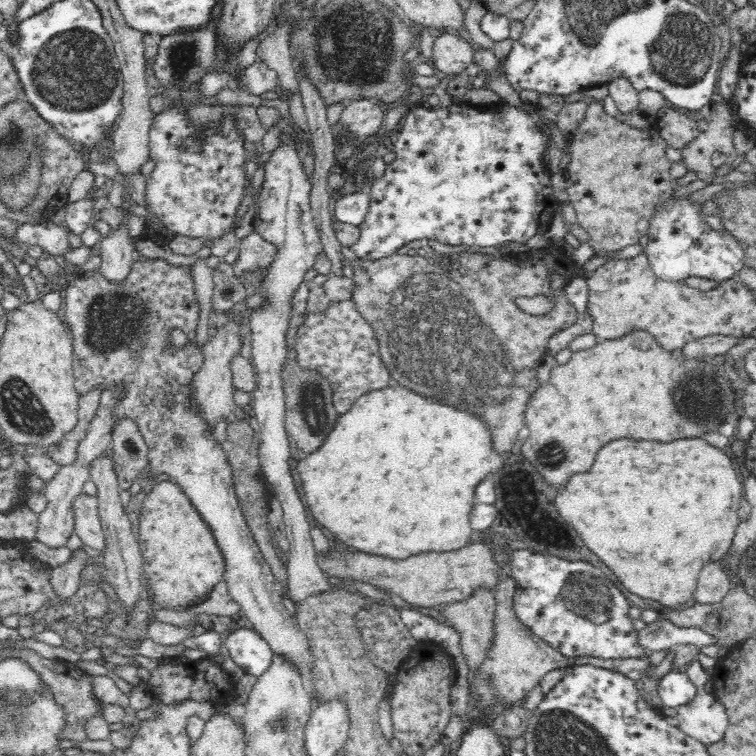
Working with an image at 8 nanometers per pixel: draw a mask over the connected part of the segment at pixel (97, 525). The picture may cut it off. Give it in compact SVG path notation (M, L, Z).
M80 494L74 502L75 530L76 536L82 540L84 546L94 550L104 551L106 539L101 518L97 509L97 496Z

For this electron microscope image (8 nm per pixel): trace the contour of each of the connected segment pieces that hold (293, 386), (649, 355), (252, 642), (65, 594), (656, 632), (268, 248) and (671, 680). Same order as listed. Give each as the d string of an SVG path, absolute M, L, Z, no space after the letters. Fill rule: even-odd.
M288 359L283 371L283 390L285 393L285 430L296 442L298 448L307 455L316 452L334 429L338 414L332 406L330 383L314 372L302 371L295 360Z
M631 329L622 337L599 340L588 350L574 352L566 364L552 368L550 378L540 384L535 396L530 397L524 416L530 436L524 439L522 455L548 482L562 484L568 480L570 472L586 472L594 462L598 448L612 438L632 436L666 442L718 432L724 425L723 421L731 418L734 424L738 424L739 417L730 415L738 404L734 404L734 400L730 400L730 396L726 396L718 386L719 375L724 373L700 357L690 360L683 358L682 350L663 348L646 329Z
M237 629L223 642L225 653L247 673L259 677L272 664L275 654L271 646L254 630Z
M78 549L74 551L74 558L70 562L51 569L51 587L59 599L70 598L78 590L80 571L86 557L90 556L83 549Z
M665 619L650 623L638 634L642 645L652 652L686 643L695 643L700 647L718 645L716 638L710 637L700 628L681 628Z
M258 232L248 234L239 244L239 256L233 264L234 275L245 280L246 272L258 272L258 268L264 268L276 260L278 247L276 243L264 239Z
M672 670L657 680L657 689L662 706L676 708L691 701L697 688L686 670Z

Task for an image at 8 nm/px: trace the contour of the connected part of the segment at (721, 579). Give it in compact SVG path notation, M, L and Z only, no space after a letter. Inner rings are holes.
M712 559L700 569L693 598L698 603L715 603L725 598L735 586L728 572L724 570L723 560Z

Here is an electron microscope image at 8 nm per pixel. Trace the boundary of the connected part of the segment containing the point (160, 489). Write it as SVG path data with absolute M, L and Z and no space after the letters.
M172 478L154 486L139 508L135 531L155 606L181 610L198 604L215 584L224 580L226 570L224 555L209 524Z

